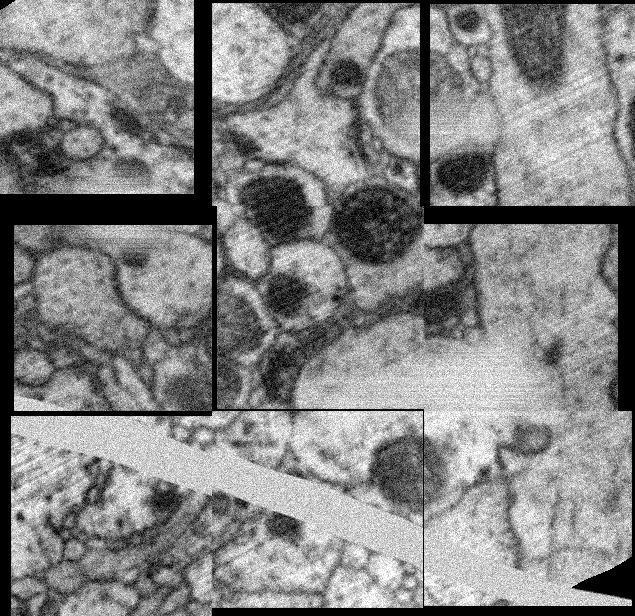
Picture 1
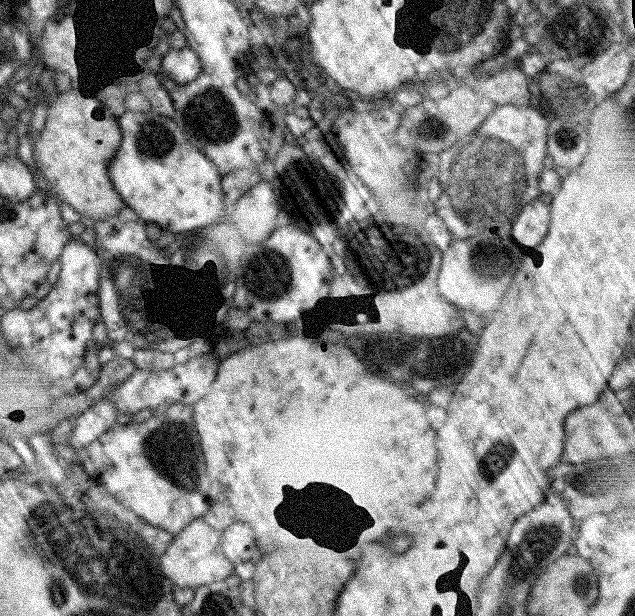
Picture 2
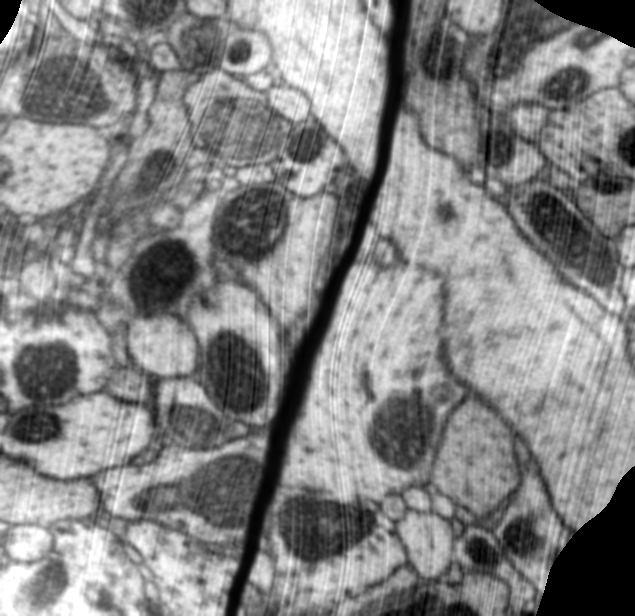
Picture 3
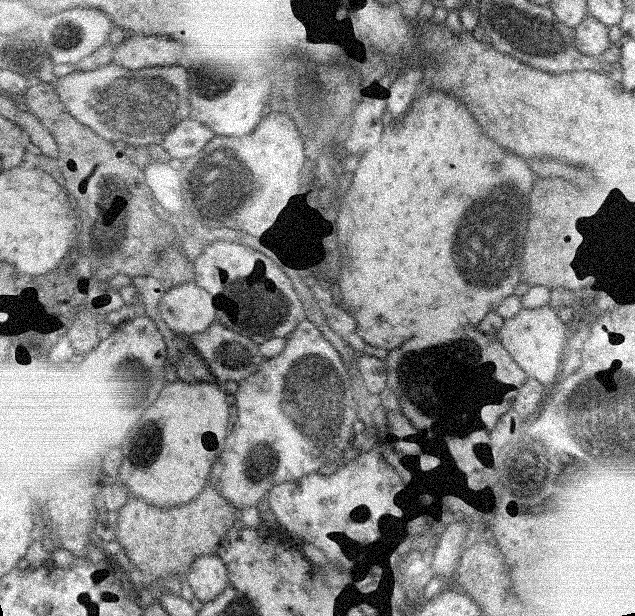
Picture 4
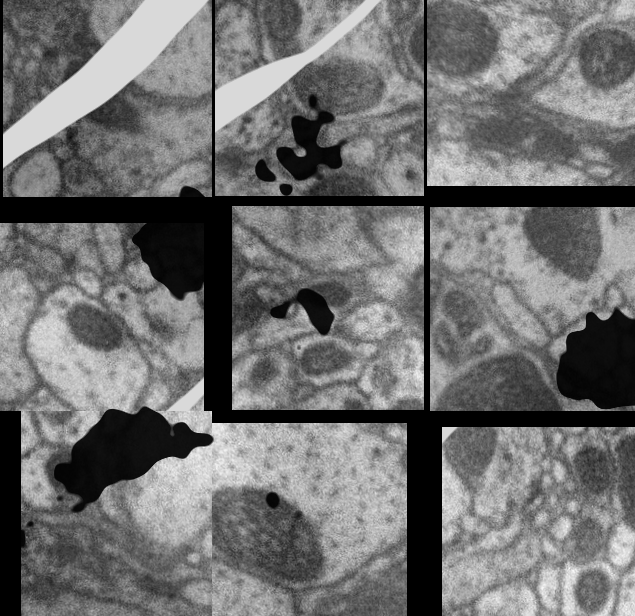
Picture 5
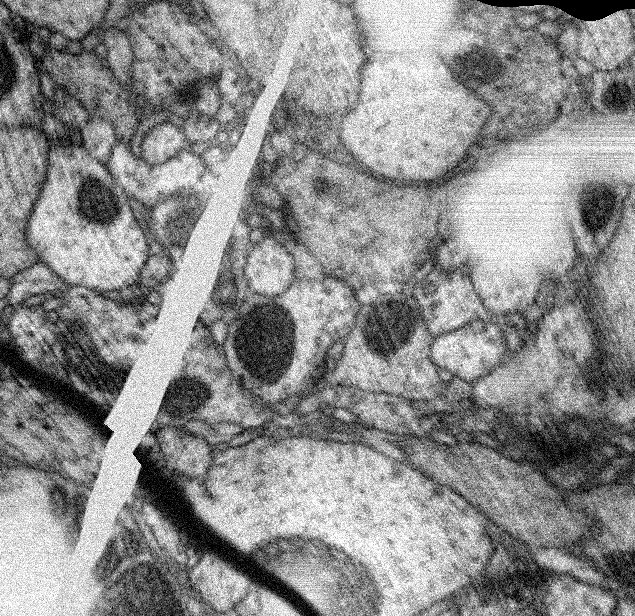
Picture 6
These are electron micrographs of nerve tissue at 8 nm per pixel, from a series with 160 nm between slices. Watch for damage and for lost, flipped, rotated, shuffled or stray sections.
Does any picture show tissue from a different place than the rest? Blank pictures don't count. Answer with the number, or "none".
none

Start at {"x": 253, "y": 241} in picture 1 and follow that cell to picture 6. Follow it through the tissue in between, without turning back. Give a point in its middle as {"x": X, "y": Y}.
{"x": 270, "y": 268}

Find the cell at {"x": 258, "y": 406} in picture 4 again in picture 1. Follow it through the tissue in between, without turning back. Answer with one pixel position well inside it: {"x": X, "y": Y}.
{"x": 206, "y": 406}

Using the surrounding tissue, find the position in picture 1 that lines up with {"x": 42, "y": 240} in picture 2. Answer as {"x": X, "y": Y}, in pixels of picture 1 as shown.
{"x": 89, "y": 396}

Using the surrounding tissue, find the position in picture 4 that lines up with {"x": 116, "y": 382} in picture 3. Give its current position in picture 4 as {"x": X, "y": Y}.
{"x": 176, "y": 361}

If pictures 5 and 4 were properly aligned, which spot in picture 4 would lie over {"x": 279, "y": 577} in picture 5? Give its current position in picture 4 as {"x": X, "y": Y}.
{"x": 524, "y": 206}

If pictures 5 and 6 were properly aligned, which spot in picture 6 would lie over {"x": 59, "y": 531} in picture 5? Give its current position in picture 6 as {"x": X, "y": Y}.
{"x": 492, "y": 408}

